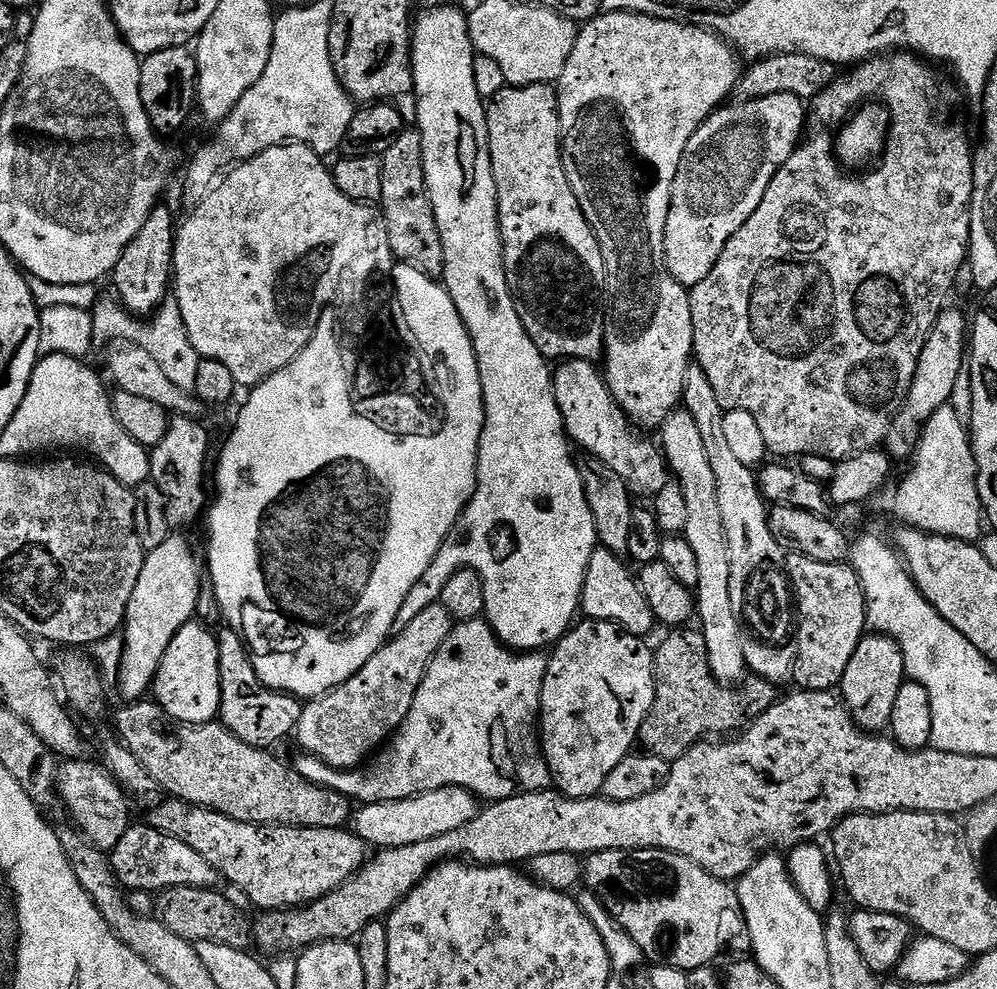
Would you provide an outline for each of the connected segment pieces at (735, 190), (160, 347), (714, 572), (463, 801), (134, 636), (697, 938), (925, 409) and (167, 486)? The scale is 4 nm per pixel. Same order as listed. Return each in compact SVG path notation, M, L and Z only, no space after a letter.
M766 94L739 103L721 106L708 117L690 138L674 178L664 261L672 277L689 290L714 270L726 242L758 210L766 186L806 132L806 104L794 94Z
M115 299L112 300L100 300L97 302L96 308L91 309L95 343L108 346L121 340L150 350L154 362L158 362L158 366L162 366L162 374L166 374L166 378L170 378L170 382L174 382L174 386L178 386L189 394L194 393L194 381L198 374L198 362L201 357L190 342L190 334L186 334L186 322L182 322L182 314L178 310L176 299L165 300L156 309L154 315L145 320L127 312Z
M677 410L668 415L666 422L661 424L658 429L658 443L664 453L664 459L671 475L680 484L682 496L686 498L687 521L682 534L686 538L686 542L690 542L690 547L694 550L694 555L698 562L698 586L694 590L695 615L698 620L700 616L701 625L699 624L699 627L706 638L710 670L717 680L721 682L743 681L746 676L744 655L742 654L745 637L740 636L740 628L742 629L741 617L734 614L734 606L730 603L730 550L726 546L726 526L722 526L722 514L718 507L718 482L714 482L714 469L710 466L698 426L694 422L694 418L690 418L690 414L686 411Z
M446 786L410 798L357 807L351 817L350 828L365 844L376 850L410 846L414 842L427 842L441 834L450 834L450 830L458 830L458 826L466 826L466 822L478 815L481 807L481 801L468 788Z
M170 535L158 550L145 555L142 574L138 574L138 586L134 586L134 594L130 594L130 606L122 625L124 653L120 663L122 675L118 680L125 701L135 702L149 695L158 666L162 666L162 658L166 655L166 646L170 646L174 634L178 634L182 626L193 623L196 616L202 568L196 565L196 556L184 536L187 535Z
M639 848L591 853L584 860L583 883L606 906L622 931L634 938L645 957L659 950L663 932L672 932L672 949L665 954L663 963L681 972L690 973L719 961L720 952L743 941L748 930L735 887L727 880L714 878L698 862L670 850Z
M951 308L940 313L935 326L930 330L926 338L926 346L920 355L918 370L914 374L914 382L910 386L910 394L900 413L893 420L891 428L888 429L886 452L893 461L899 462L904 459L907 461L915 453L916 447L920 444L920 435L924 432L924 424L930 418L930 414L934 414L934 410L938 410L953 399L951 396L955 394L956 387L960 384L960 376L962 380L962 373L966 368L966 349L970 344L970 320L969 317L967 320L958 309Z
M173 415L168 422L166 430L166 438L162 438L162 442L158 442L158 446L151 449L152 458L152 475L151 479L158 486L158 490L162 490L162 494L166 494L168 501L166 502L166 518L170 518L170 526L174 530L188 530L196 519L203 517L206 512L206 505L209 503L210 496L204 493L204 474L209 473L210 460L208 464L208 432L200 425L199 419L190 416Z

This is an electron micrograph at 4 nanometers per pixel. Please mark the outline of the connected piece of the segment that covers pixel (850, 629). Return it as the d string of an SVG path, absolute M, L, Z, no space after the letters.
M789 555L786 560L786 575L790 581L790 587L794 593L795 607L797 609L800 607L800 652L799 652L799 648L798 648L798 655L795 657L795 660L794 660L794 667L792 669L791 679L793 681L796 680L795 687L797 689L800 689L800 690L803 690L806 692L830 692L830 691L833 691L833 689L835 689L837 687L837 685L839 685L840 679L842 678L842 674L846 674L846 665L848 665L848 663L850 663L850 658L854 658L854 650L858 650L858 642L862 639L862 637L865 636L866 629L868 628L868 611L866 610L866 598L864 597L864 591L862 590L862 582L858 578L858 574L856 573L856 571L854 571L852 569L851 563L841 562L838 564L831 564L830 562L814 562L813 560L811 560L810 558L806 558L805 556Z

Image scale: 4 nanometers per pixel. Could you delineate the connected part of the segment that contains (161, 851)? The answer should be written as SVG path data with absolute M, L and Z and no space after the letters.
M144 822L129 825L108 857L116 880L127 891L146 890L156 894L178 886L213 887L217 883L215 880L218 880L218 873L190 846L178 841L172 835L162 834L157 828Z

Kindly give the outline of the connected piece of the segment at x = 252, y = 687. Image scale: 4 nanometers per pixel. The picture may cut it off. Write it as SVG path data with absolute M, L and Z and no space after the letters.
M224 626L219 629L218 646L219 670L220 670L220 714L219 723L232 731L235 736L242 738L242 742L246 742L255 748L275 749L275 744L280 744L284 739L291 737L295 733L298 726L298 718L302 718L302 710L304 704L297 697L290 696L286 692L275 692L270 686L266 686L262 682L262 678L258 678L258 674L252 665L252 656L248 652L248 646L244 643L244 639L239 632Z

